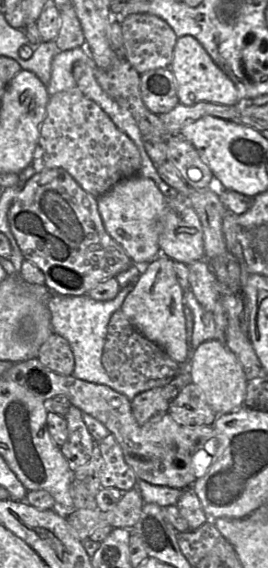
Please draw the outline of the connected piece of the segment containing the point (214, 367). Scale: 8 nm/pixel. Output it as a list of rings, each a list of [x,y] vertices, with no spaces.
[[[213,339],[201,343],[193,352],[188,371],[191,382],[203,391],[207,403],[217,415],[244,406],[248,381],[237,357],[219,340]]]

